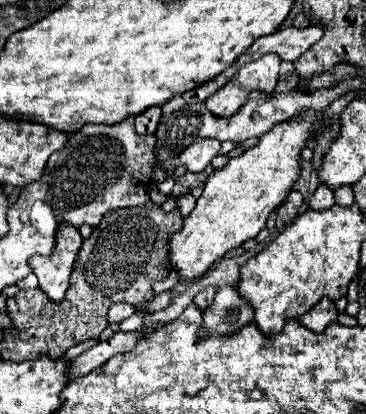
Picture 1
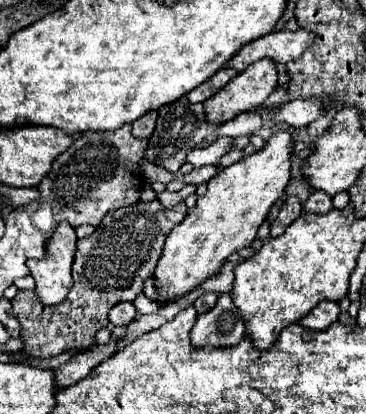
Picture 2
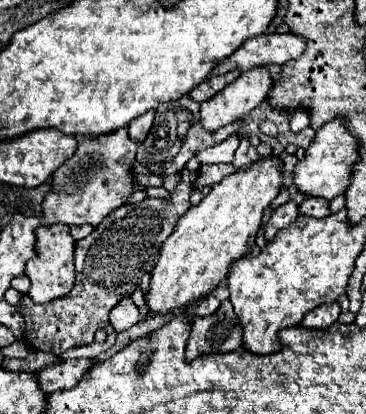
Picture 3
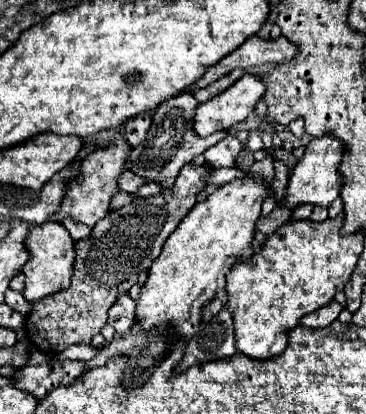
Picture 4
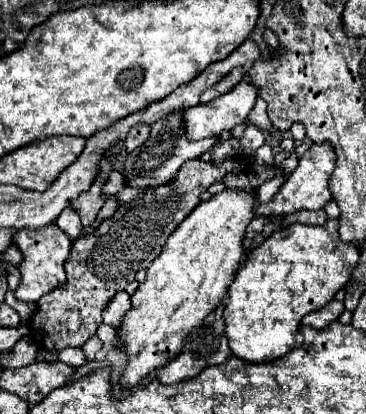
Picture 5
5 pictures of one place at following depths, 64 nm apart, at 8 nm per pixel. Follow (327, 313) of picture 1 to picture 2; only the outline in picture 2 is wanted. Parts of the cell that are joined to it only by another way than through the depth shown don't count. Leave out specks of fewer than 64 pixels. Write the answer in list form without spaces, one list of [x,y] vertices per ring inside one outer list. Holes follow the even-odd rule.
[[[324,300],[316,308],[312,308],[312,312],[308,312],[308,316],[304,316],[304,320],[300,320],[300,324],[310,330],[324,330],[332,322],[338,320],[338,314],[340,314],[338,302]]]

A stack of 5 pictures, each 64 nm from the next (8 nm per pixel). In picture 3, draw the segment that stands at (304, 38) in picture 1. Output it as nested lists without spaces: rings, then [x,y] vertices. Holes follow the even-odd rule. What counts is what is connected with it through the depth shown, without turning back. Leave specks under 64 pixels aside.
[[[260,34],[260,36],[254,36],[250,38],[244,46],[240,46],[232,56],[224,58],[210,74],[208,78],[212,76],[220,76],[220,74],[226,74],[230,70],[250,70],[250,68],[256,68],[256,66],[268,66],[268,64],[284,64],[288,60],[294,60],[294,58],[300,58],[302,52],[306,48],[306,42],[304,38],[298,38],[294,34]]]

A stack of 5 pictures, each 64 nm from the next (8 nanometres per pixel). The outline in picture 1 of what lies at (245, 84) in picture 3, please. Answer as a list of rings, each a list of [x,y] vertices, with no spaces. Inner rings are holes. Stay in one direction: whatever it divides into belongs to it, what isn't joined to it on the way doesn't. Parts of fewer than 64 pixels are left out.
[[[266,54],[260,60],[244,64],[232,80],[216,94],[212,94],[204,104],[206,108],[218,116],[228,118],[240,110],[240,106],[248,100],[248,94],[258,90],[264,94],[272,94],[278,82],[280,60],[276,54]]]

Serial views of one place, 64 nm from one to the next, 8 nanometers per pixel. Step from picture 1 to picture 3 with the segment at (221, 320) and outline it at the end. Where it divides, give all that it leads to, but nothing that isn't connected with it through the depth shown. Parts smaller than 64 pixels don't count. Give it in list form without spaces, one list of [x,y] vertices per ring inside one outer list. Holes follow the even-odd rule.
[[[230,300],[208,318],[194,318],[190,340],[186,346],[186,358],[192,362],[202,354],[224,354],[234,352],[242,346],[240,324],[234,314]]]

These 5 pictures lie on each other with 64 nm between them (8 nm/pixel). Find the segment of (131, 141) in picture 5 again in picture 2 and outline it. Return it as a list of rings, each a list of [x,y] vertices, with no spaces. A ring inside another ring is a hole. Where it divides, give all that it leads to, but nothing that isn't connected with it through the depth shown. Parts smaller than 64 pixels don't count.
[[[152,110],[152,112],[144,114],[140,120],[134,120],[132,122],[132,136],[136,136],[136,138],[148,138],[152,134],[152,130],[154,130],[156,116],[158,116],[158,112]]]

